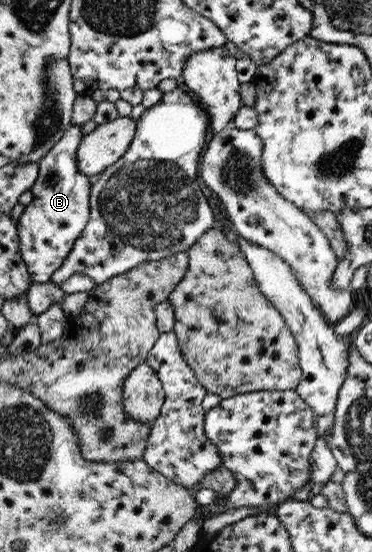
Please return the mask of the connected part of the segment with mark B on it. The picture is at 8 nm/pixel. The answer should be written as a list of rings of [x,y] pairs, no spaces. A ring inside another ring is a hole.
[[[70,125],[62,137],[37,162],[37,178],[30,187],[32,200],[17,219],[18,253],[31,282],[45,283],[62,266],[67,253],[81,234],[90,215],[88,177],[78,172],[76,148],[81,140],[80,126]]]

